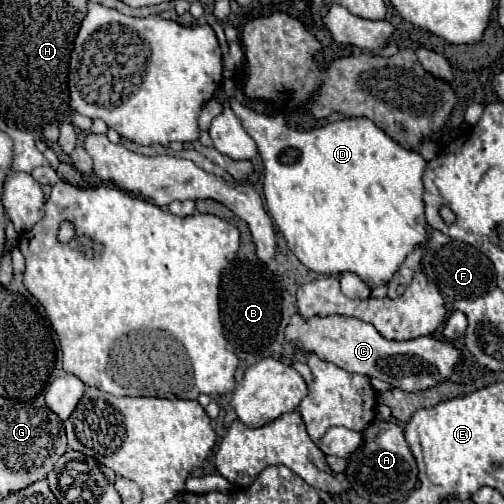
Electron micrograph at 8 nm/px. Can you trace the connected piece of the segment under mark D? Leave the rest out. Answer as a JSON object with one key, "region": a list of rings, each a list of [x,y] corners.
{"region":[[[231,76],[223,78],[223,90],[235,116],[243,122],[247,134],[255,140],[259,156],[263,158],[265,178],[263,194],[277,228],[285,236],[289,250],[317,274],[353,272],[369,286],[389,282],[397,266],[405,260],[409,250],[425,242],[427,224],[423,214],[423,170],[425,160],[419,152],[405,150],[379,130],[369,118],[343,118],[313,130],[289,128],[283,116],[259,114],[235,100],[235,82]]]}

